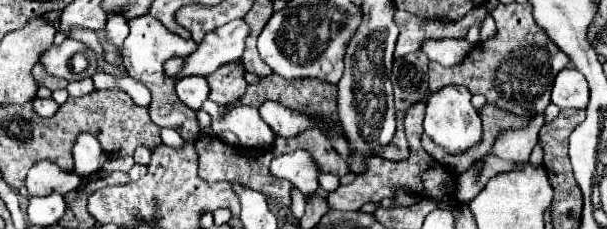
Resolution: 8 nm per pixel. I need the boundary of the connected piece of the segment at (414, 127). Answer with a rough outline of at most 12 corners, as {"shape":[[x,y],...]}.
{"shape":[[425,104],[411,106],[411,156],[373,156],[367,172],[327,194],[333,210],[379,204],[401,186],[437,198],[453,174],[421,148]]}

